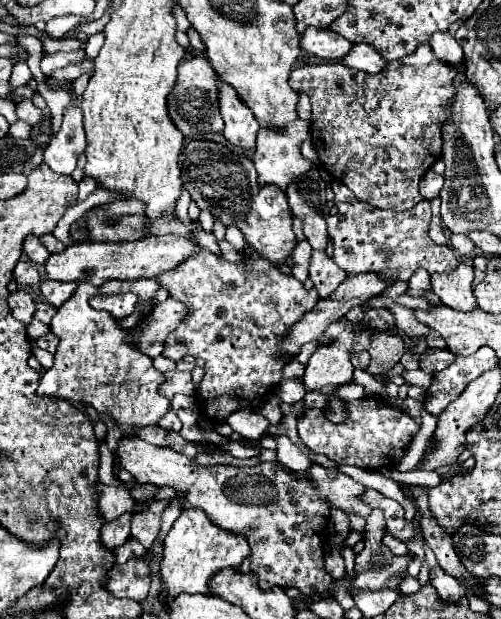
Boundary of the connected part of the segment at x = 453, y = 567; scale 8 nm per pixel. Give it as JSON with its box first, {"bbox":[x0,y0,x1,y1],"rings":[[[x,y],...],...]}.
{"bbox":[412,487,470,581],"rings":[[[412,487],[412,495],[416,499],[416,507],[420,511],[420,527],[422,535],[426,539],[426,545],[434,551],[440,567],[452,575],[452,577],[466,577],[470,581],[470,573],[464,569],[460,563],[450,535],[436,523],[436,519],[428,511],[428,501],[426,501],[426,491],[422,487]]]}

